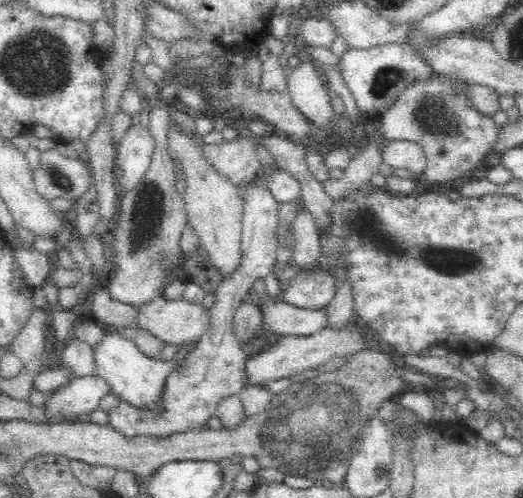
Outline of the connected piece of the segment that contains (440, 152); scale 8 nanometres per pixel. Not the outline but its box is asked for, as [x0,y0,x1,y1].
[374,72,501,183]

